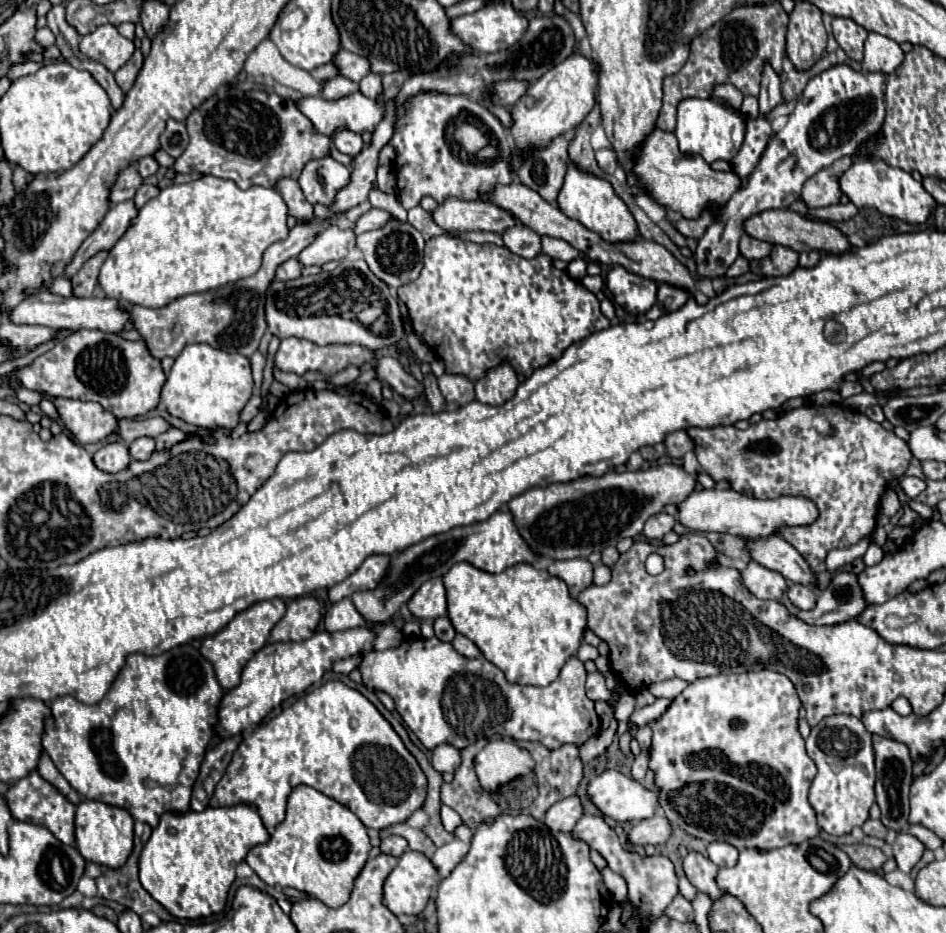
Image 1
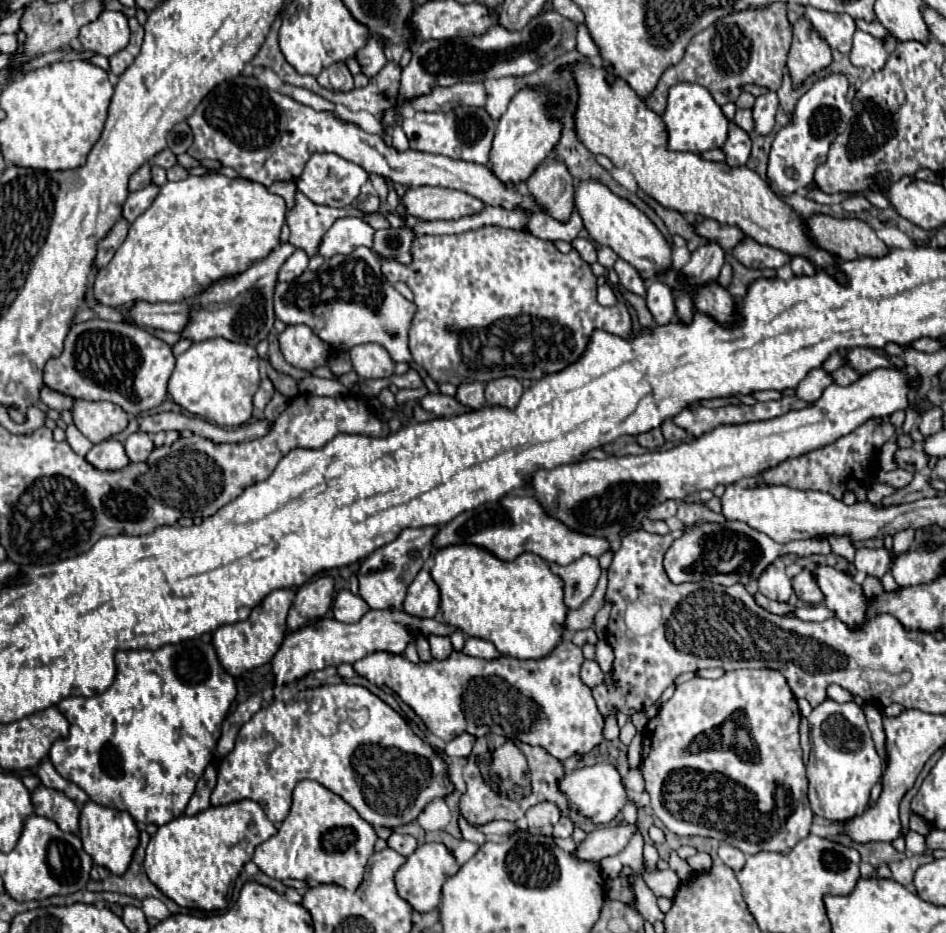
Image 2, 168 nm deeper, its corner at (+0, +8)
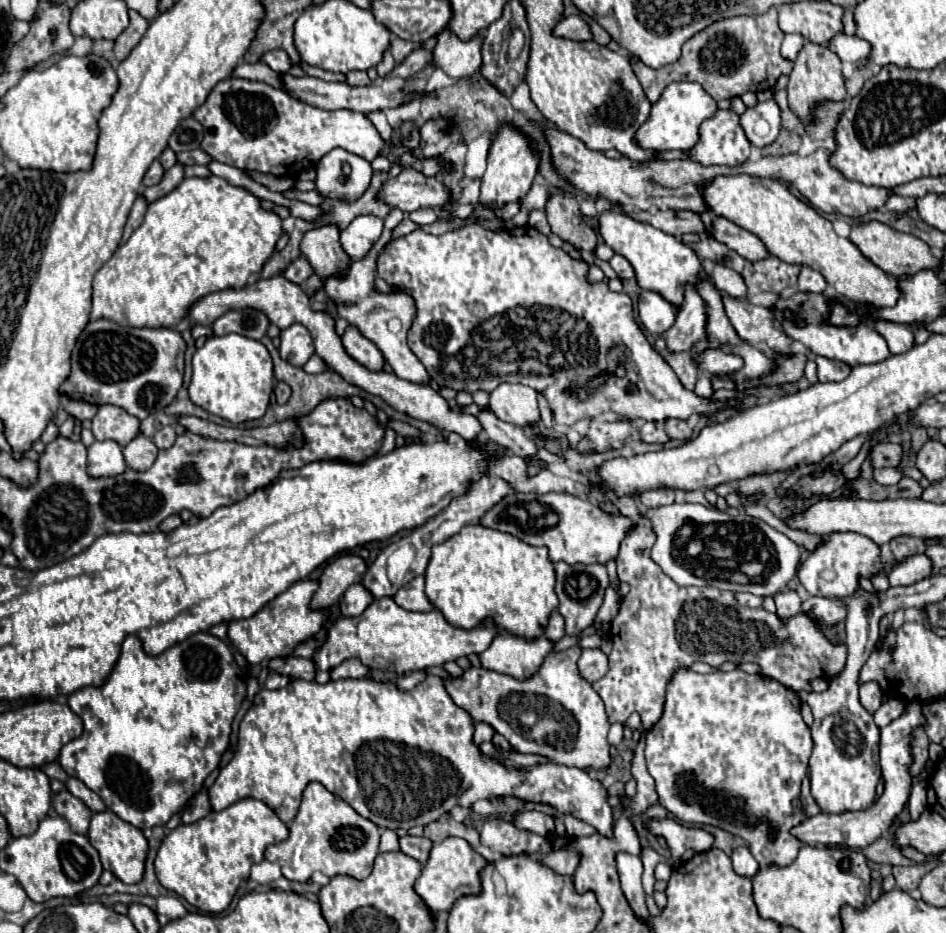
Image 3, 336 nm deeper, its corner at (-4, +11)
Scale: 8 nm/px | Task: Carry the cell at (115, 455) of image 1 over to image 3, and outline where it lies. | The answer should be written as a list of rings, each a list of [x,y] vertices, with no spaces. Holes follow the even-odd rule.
[[[114,440],[94,442],[88,448],[88,474],[92,478],[118,476],[126,470],[122,448]]]

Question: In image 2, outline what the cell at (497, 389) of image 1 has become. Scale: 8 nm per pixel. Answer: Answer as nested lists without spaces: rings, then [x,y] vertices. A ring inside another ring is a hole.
[[[500,377],[486,383],[486,401],[498,403],[502,407],[514,407],[522,395],[524,387],[516,377]]]

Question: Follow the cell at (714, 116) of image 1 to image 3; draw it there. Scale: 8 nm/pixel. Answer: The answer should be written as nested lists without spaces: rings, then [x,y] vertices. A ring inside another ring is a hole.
[[[690,82],[668,84],[658,102],[652,104],[648,120],[636,130],[634,140],[640,148],[646,150],[658,150],[658,152],[690,150],[698,142],[698,126],[702,124],[702,120],[714,116],[716,110],[718,110],[716,102],[710,96],[706,96],[700,84],[690,84]]]

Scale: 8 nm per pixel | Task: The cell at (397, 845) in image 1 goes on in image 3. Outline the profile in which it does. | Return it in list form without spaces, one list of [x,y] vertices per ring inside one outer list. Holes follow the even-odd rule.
[[[416,836],[400,838],[400,850],[422,864],[426,864],[426,860],[430,856],[430,848],[432,848],[430,838],[416,838]]]

